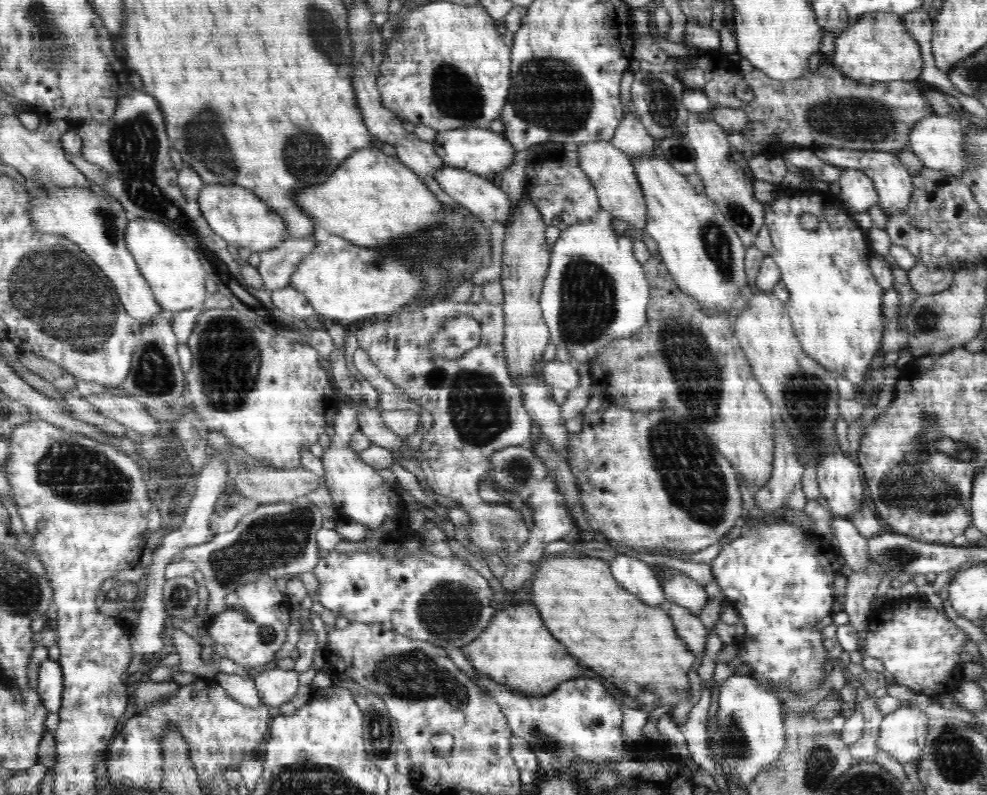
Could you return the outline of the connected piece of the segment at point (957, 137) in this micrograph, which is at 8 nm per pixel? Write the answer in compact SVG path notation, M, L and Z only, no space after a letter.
M928 114L920 122L916 122L910 134L908 148L924 163L924 167L944 171L946 174L957 177L968 166L968 157L965 155L966 141L964 141L965 126L954 120L952 116Z

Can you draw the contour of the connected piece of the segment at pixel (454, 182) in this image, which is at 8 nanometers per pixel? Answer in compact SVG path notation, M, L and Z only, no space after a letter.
M444 167L434 174L434 180L459 205L488 224L497 220L506 224L513 215L515 202L508 198L498 183L489 182L485 176Z

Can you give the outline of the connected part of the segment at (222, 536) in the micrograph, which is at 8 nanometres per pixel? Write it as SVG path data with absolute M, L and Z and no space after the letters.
M300 496L295 502L262 504L246 514L234 530L217 534L212 541L180 550L182 558L195 562L204 576L212 576L214 570L214 584L218 590L214 590L214 596L208 599L203 617L205 627L208 629L209 622L227 610L225 599L230 592L226 592L226 578L230 578L230 590L234 591L258 578L290 579L304 572L313 572L322 556L315 537L316 531L322 528L322 520L322 512L308 497Z

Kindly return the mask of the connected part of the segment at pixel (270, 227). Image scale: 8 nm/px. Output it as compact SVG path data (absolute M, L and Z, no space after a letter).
M222 184L204 185L197 198L202 216L212 231L222 238L227 245L248 248L250 252L264 252L276 249L287 240L288 227L278 213L268 209L252 191L241 186Z

